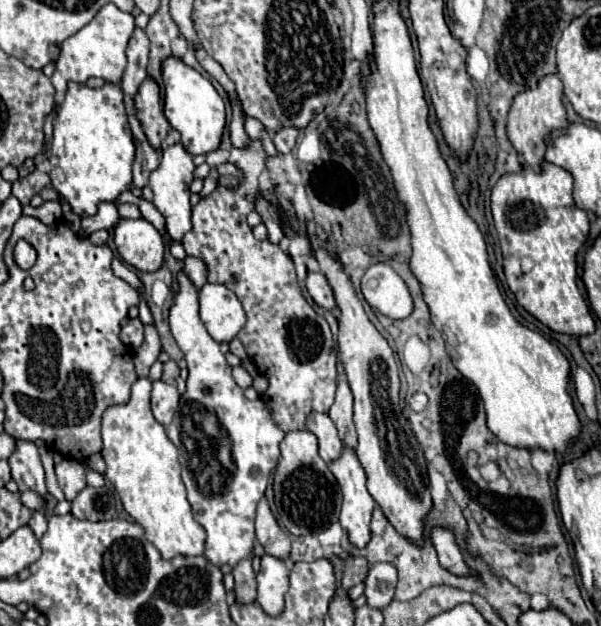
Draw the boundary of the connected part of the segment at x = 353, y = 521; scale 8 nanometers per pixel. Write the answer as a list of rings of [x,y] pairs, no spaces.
[[[343,446],[341,456],[329,462],[329,470],[335,474],[343,494],[339,522],[349,532],[349,540],[357,548],[363,548],[371,540],[369,522],[375,506],[375,500],[365,488],[365,470],[357,460],[355,450],[349,446]]]

